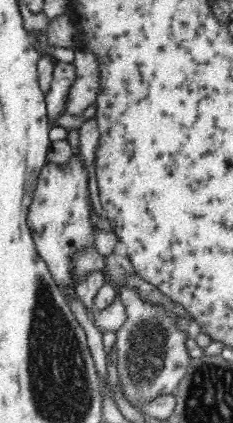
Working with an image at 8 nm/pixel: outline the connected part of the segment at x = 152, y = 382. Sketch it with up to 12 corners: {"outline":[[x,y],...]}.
{"outline":[[118,287],[118,380],[131,403],[172,394],[186,376],[179,309]]}

